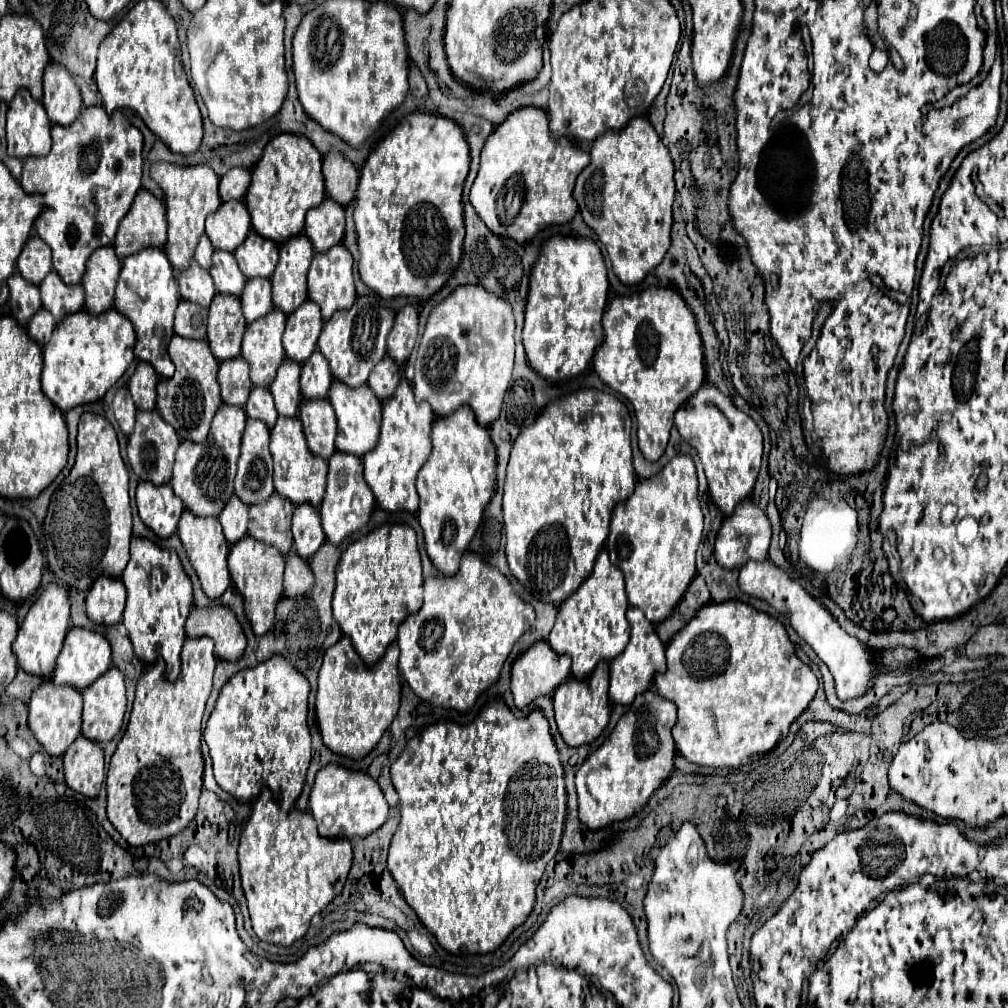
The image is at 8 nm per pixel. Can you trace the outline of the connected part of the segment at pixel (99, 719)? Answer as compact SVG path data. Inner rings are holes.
M111 666L101 678L89 684L83 694L83 736L95 742L113 740L125 714L125 676L117 666Z

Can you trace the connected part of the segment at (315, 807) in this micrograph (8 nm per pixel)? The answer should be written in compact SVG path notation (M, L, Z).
M337 764L321 768L315 776L315 784L309 798L309 810L317 822L319 834L325 838L353 838L369 836L385 824L389 806L379 784L361 770L347 770Z

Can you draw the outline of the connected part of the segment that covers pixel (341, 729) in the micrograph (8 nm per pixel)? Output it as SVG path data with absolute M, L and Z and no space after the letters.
M343 636L323 656L319 670L319 732L325 746L337 754L361 760L379 742L383 732L393 722L399 698L401 698L401 676L399 676L399 646L393 642L377 664L365 666L355 652L351 640Z

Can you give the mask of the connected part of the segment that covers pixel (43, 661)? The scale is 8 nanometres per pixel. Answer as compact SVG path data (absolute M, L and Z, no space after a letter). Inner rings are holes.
M57 582L47 584L47 588L39 594L35 604L29 608L19 628L17 640L13 642L13 652L17 654L19 666L23 670L27 670L29 674L37 674L37 676L51 676L55 668L55 660L63 646L63 638L69 630L69 608L71 604L69 604L67 588Z

